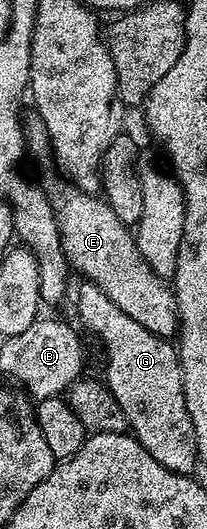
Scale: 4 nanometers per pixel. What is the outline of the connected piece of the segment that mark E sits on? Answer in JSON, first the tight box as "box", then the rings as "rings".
{"box":[40,175,178,337],"rings":[[[53,175],[40,180],[40,187],[50,199],[67,264],[77,275],[79,272],[89,283],[100,286],[128,318],[140,322],[140,326],[152,330],[152,334],[173,337],[178,330],[178,302],[174,289],[144,262],[131,225],[120,222],[101,195],[83,192],[61,175]]]}

